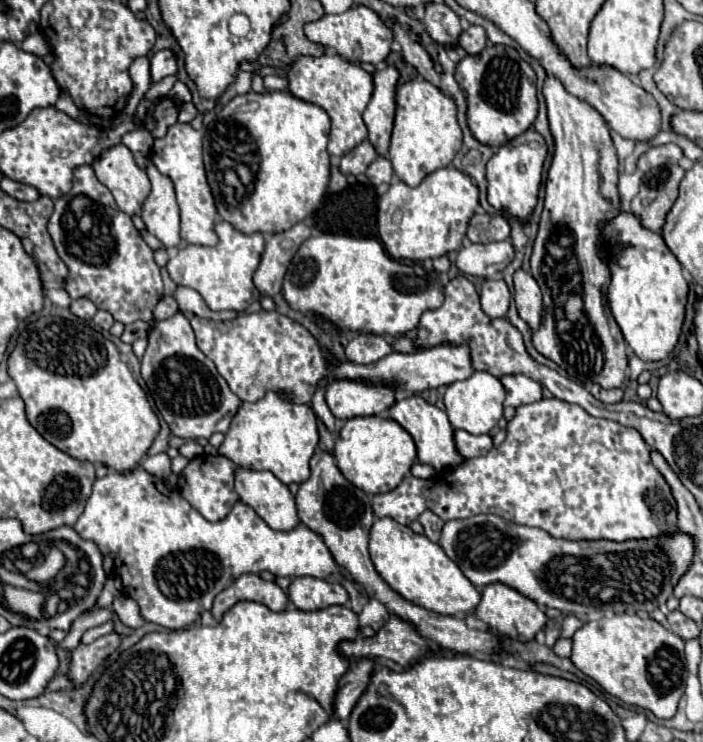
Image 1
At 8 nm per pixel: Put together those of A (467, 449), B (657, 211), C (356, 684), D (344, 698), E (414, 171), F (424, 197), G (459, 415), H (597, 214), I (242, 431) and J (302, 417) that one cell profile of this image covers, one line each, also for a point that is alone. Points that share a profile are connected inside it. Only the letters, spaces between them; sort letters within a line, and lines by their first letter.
A
B
C D
E
F
G
H
I J

